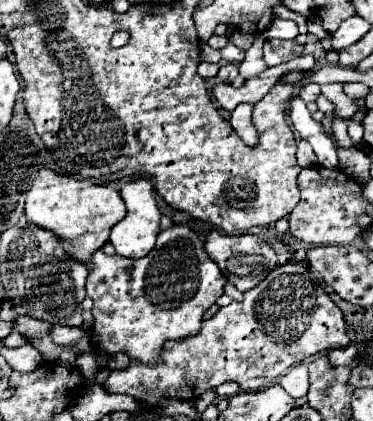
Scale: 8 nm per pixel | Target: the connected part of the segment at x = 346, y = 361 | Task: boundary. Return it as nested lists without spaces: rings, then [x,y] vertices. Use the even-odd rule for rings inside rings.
[[[349,345],[349,347],[343,347],[343,349],[329,351],[327,359],[329,359],[331,367],[339,367],[339,365],[351,365],[355,361],[355,355],[357,355],[355,345]]]

